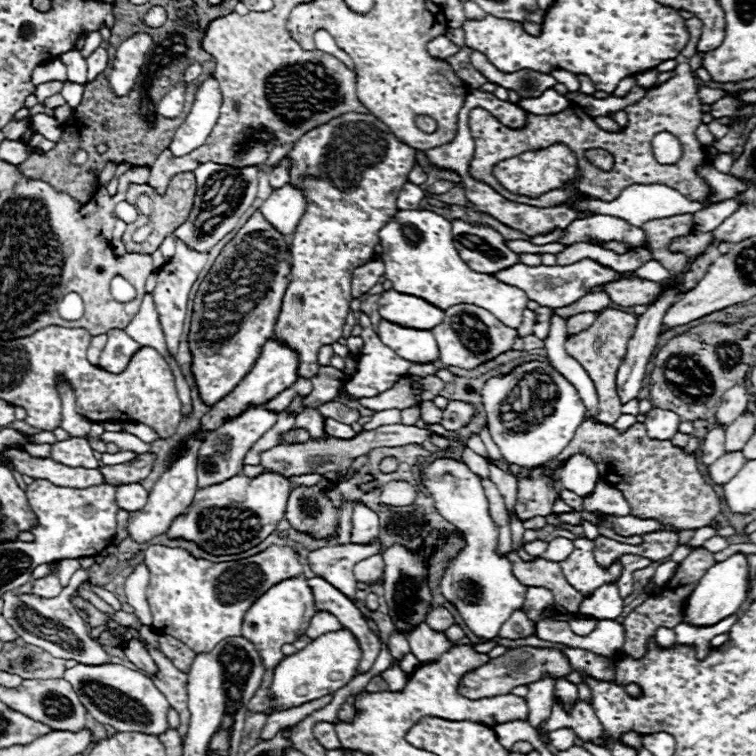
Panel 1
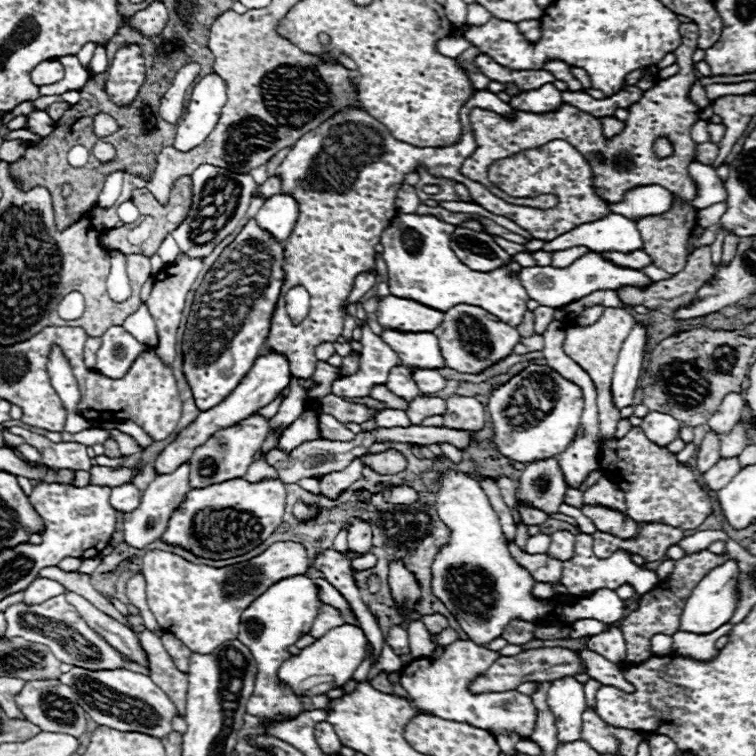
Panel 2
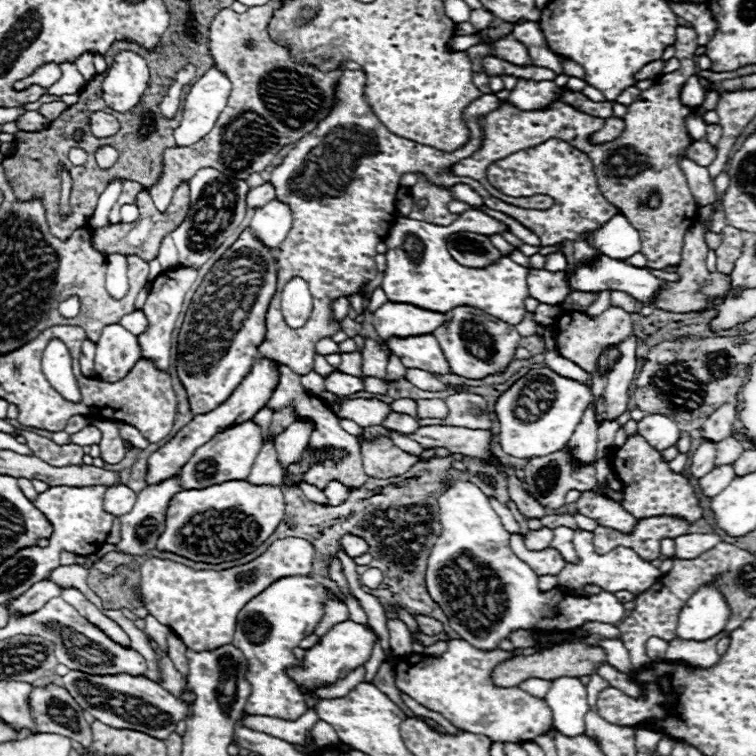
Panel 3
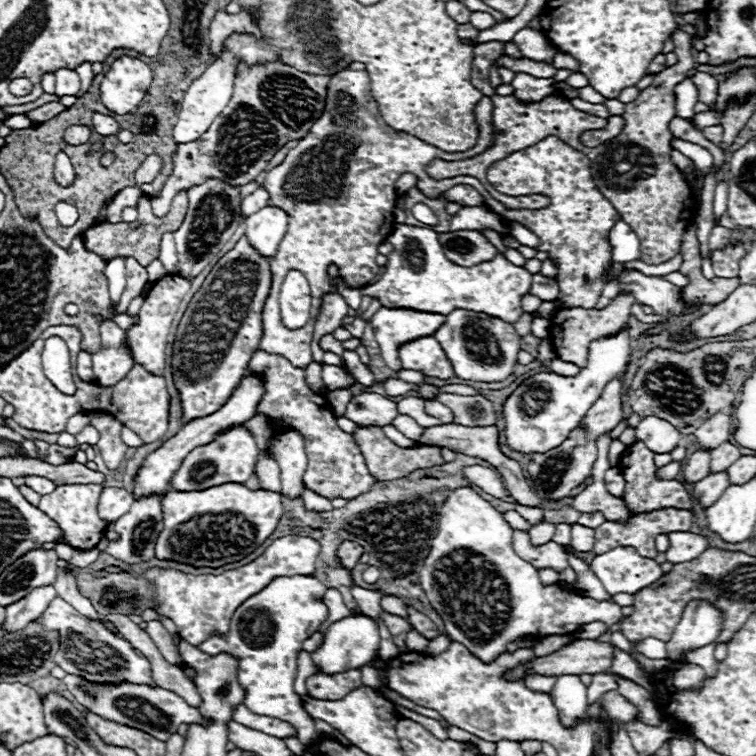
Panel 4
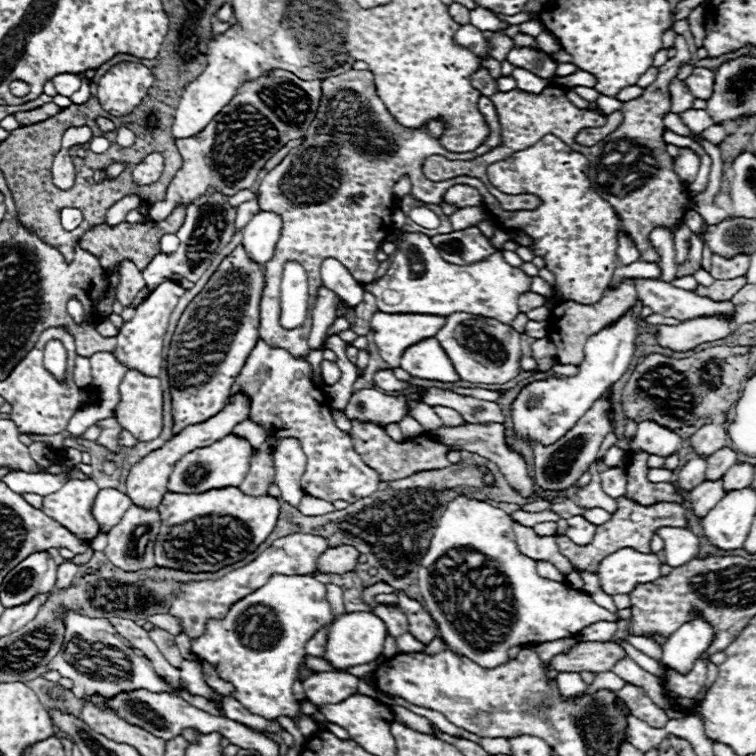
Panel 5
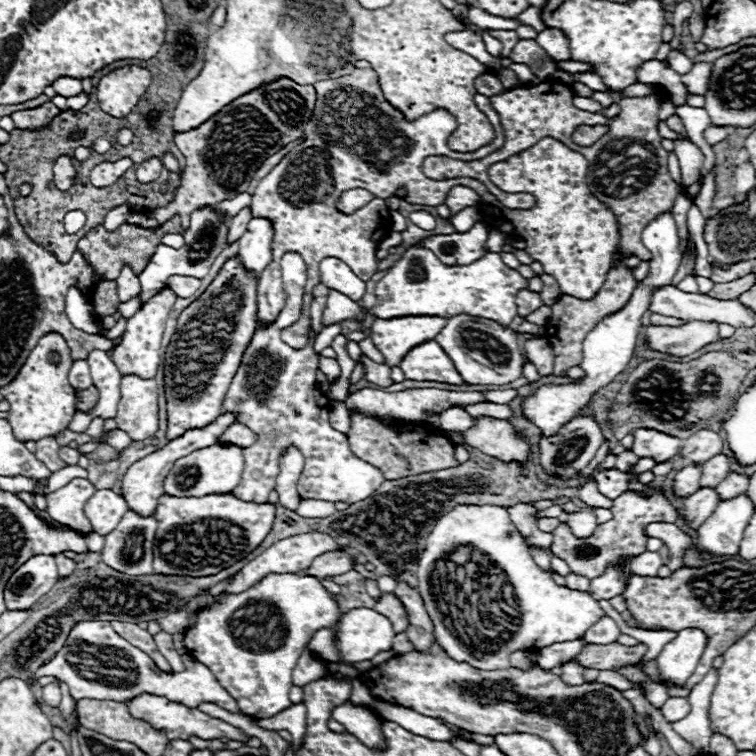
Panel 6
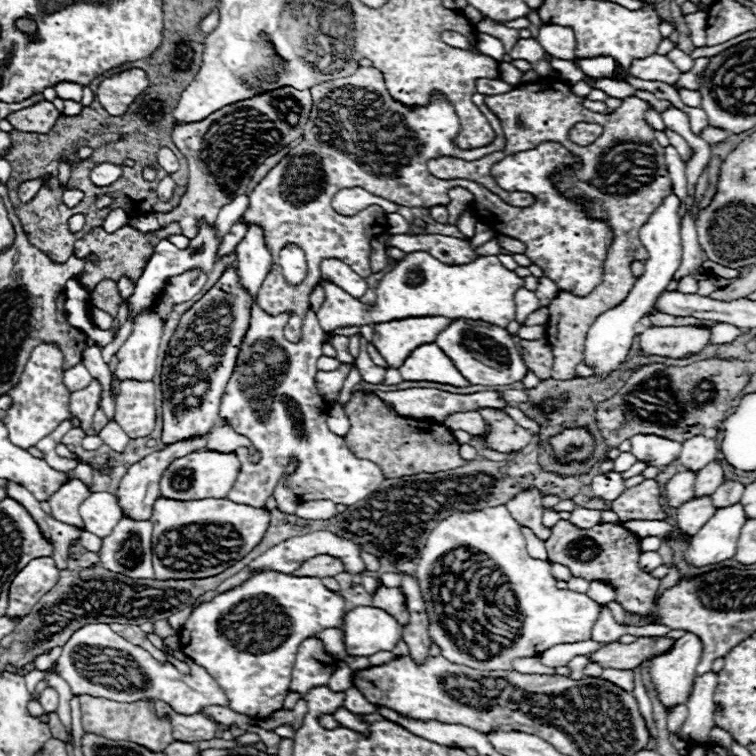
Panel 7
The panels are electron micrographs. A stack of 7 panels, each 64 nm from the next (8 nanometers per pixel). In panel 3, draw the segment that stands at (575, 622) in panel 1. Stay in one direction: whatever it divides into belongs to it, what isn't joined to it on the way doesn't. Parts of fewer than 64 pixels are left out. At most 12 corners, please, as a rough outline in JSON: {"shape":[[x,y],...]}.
{"shape":[[584,624],[578,630],[590,630],[606,638],[622,640],[620,630],[612,624]]}

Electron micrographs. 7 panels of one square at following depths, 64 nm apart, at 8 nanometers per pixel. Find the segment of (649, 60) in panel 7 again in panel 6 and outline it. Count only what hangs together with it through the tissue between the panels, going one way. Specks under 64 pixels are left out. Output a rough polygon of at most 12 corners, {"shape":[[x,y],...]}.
{"shape":[[648,60],[636,70],[640,84],[662,84],[674,104],[684,104],[680,74],[664,60]]}

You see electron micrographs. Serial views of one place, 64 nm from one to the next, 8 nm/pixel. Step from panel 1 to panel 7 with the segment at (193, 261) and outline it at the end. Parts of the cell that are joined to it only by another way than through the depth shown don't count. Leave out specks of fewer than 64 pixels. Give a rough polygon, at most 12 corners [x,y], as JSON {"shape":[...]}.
{"shape":[[152,308],[116,354],[118,380],[152,380],[164,324]]}

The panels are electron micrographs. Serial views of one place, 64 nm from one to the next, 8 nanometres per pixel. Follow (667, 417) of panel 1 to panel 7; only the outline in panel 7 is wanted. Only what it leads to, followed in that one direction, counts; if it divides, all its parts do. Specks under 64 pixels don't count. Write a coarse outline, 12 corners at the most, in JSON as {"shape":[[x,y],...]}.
{"shape":[[654,434],[630,438],[636,460],[660,468],[672,464],[680,442]]}

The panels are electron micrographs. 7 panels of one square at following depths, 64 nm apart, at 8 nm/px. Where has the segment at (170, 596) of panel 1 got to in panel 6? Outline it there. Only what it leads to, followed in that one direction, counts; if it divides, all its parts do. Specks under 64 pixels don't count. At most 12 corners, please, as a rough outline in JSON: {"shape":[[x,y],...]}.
{"shape":[[326,532],[284,538],[248,562],[224,594],[264,574],[296,574],[312,558],[350,550]]}

